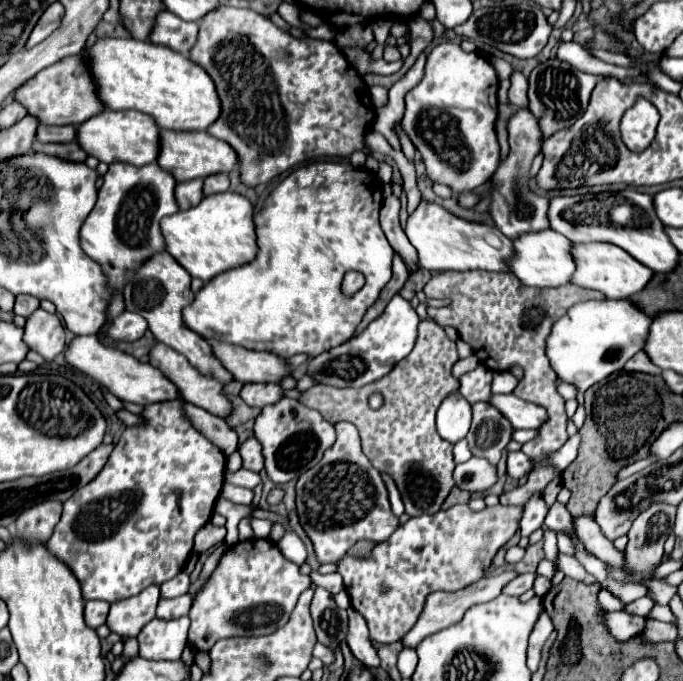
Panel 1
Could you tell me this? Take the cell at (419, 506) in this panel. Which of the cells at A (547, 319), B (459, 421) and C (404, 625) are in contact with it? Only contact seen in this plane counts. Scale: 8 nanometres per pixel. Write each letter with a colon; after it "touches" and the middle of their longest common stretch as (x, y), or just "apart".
A: touches (435, 322)
B: touches (435, 421)
C: touches (426, 513)

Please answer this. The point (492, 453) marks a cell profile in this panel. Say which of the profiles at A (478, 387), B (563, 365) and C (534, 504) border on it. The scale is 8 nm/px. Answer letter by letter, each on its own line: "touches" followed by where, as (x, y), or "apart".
A: touches (478, 401)
B: apart
C: apart

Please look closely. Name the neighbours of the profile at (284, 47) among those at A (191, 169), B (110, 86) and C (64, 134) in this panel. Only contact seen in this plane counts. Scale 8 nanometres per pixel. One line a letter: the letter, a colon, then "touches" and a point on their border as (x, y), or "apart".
A: touches (225, 143)
B: touches (214, 86)
C: apart

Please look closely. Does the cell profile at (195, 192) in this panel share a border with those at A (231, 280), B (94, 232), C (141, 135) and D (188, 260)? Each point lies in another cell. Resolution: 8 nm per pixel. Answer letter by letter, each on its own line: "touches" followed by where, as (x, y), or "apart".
A: apart
B: touches (174, 197)
C: apart
D: touches (193, 206)

